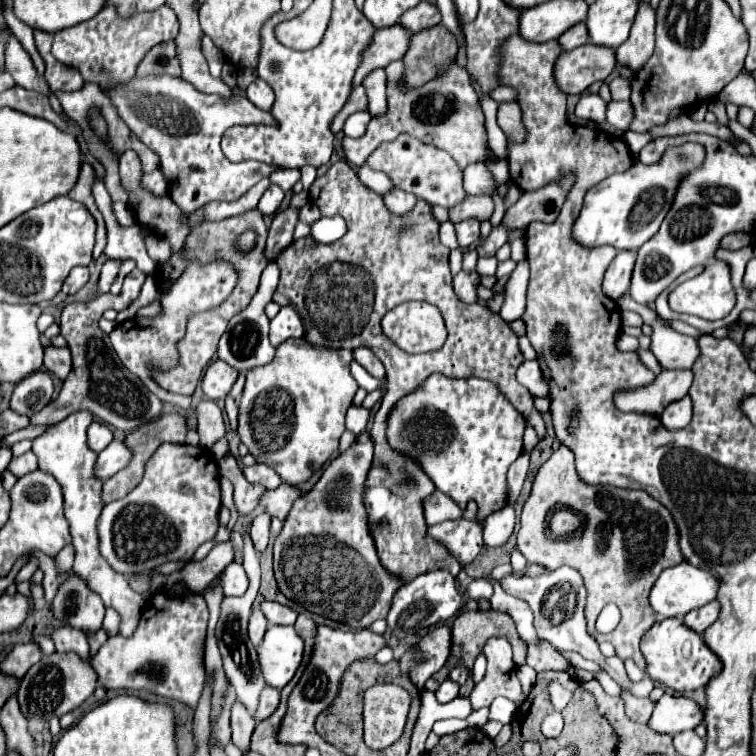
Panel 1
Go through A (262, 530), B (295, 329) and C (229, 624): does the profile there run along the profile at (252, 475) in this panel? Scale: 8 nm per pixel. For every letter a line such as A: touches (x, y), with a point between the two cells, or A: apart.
A: apart
B: apart
C: apart

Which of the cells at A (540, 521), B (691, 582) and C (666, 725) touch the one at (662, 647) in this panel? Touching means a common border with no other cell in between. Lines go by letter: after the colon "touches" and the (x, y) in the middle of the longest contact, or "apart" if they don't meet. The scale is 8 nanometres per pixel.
A: touches (640, 642)
B: touches (670, 617)
C: touches (673, 692)

